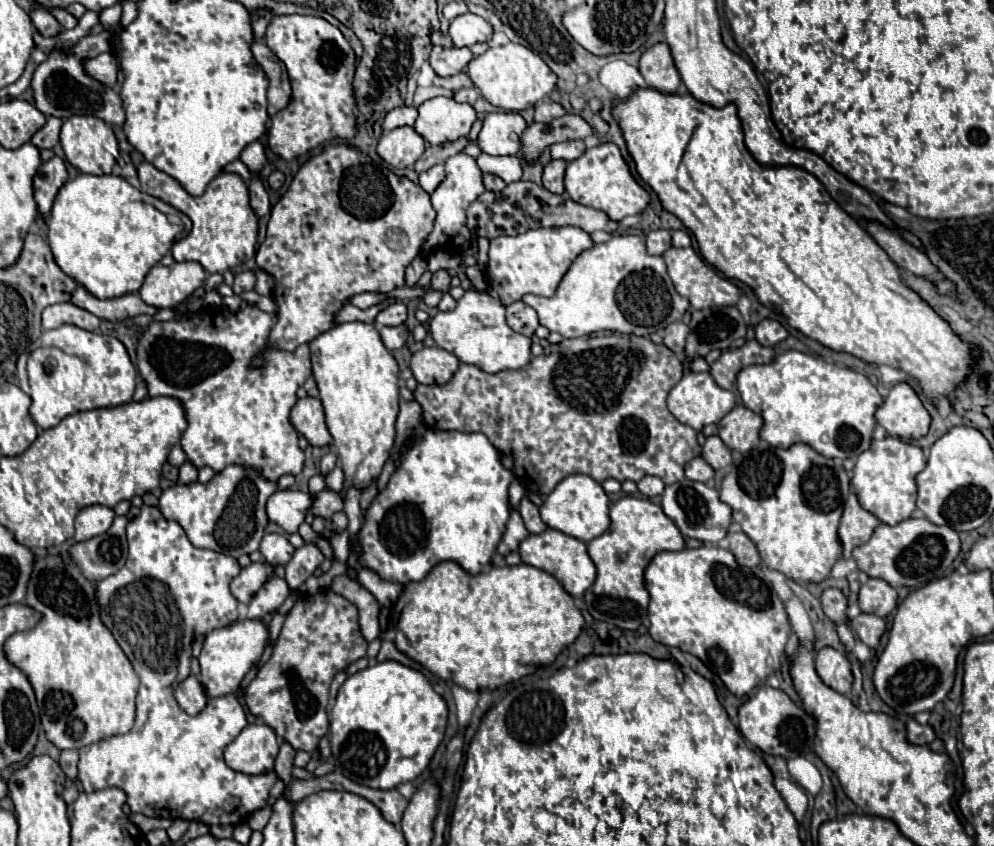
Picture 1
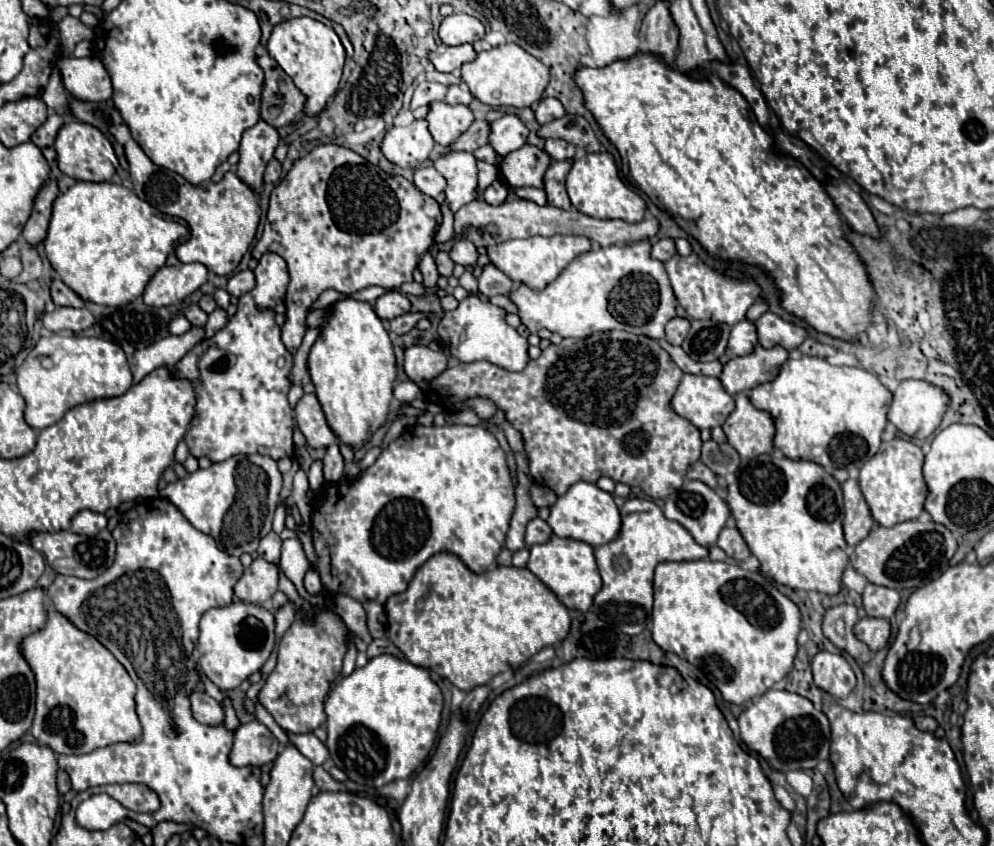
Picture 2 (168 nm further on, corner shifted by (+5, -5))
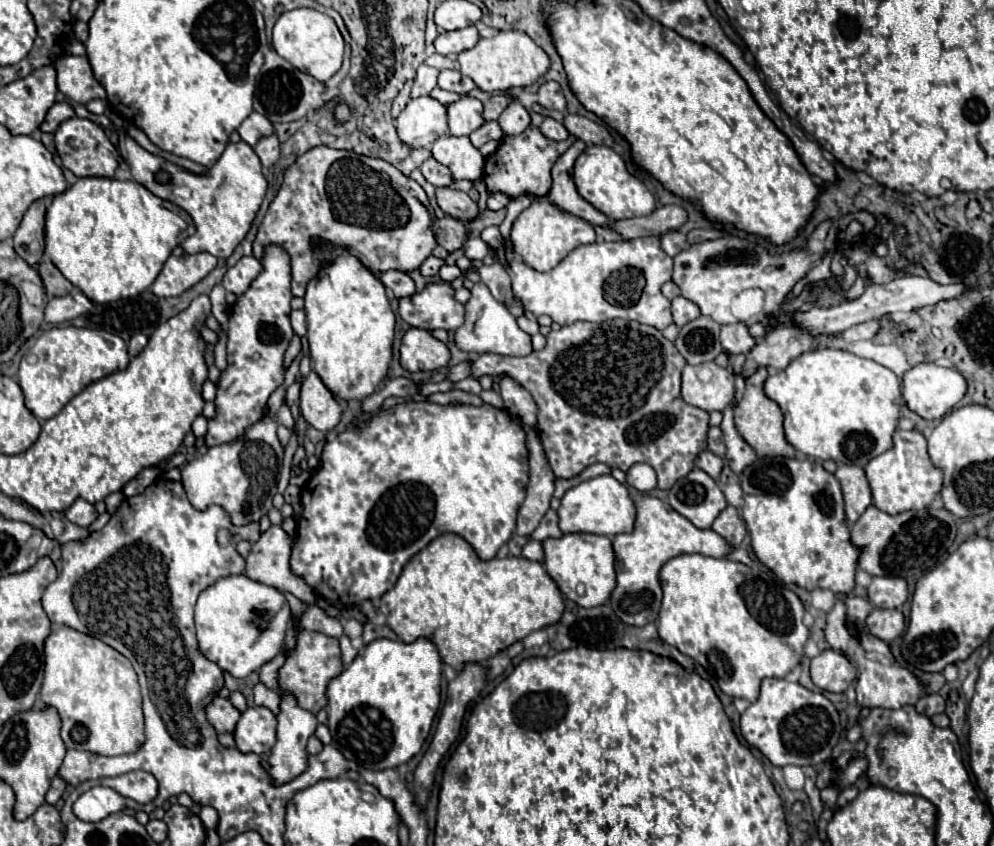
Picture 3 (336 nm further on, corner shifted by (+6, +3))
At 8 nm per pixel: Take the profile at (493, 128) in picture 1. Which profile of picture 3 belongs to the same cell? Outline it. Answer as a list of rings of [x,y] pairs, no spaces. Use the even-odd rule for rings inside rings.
[[[513,103],[501,113],[499,125],[507,135],[523,133],[529,127],[529,111],[521,103]]]

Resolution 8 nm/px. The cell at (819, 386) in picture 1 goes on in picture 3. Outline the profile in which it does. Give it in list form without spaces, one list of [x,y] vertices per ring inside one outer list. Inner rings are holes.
[[[833,347],[815,349],[791,361],[787,369],[769,375],[765,381],[765,393],[781,407],[785,415],[787,441],[807,457],[817,457],[821,461],[833,459],[839,463],[865,467],[873,457],[893,447],[893,433],[901,415],[901,379],[871,359],[863,359]]]

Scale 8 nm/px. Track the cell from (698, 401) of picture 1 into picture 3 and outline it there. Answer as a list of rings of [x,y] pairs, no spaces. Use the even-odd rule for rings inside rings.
[[[717,363],[685,365],[681,395],[699,409],[723,411],[735,397],[735,377]]]

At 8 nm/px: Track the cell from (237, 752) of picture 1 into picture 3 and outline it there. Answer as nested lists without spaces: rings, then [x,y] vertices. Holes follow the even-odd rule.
[[[249,707],[235,727],[235,743],[241,753],[267,753],[275,745],[277,717],[267,707]]]

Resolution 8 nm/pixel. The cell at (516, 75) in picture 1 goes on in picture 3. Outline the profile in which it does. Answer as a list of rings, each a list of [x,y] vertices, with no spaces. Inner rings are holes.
[[[499,31],[491,39],[479,39],[479,43],[467,51],[461,51],[459,71],[475,81],[475,85],[489,93],[503,93],[513,87],[533,85],[549,69],[547,53],[535,45],[535,41],[521,31]]]

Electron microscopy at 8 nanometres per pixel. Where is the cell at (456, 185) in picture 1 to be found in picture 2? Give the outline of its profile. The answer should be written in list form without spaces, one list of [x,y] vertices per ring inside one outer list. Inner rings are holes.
[[[448,153],[434,159],[434,167],[446,179],[446,203],[452,213],[478,199],[478,167],[472,153]]]

